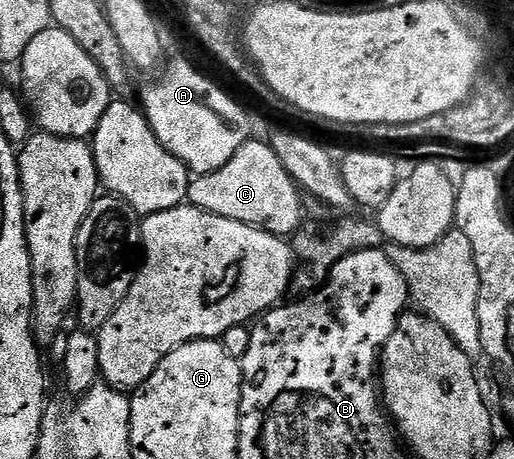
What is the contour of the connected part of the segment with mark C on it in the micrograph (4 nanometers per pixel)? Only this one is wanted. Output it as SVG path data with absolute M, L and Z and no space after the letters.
M257 141L240 145L240 149L236 149L236 153L232 157L232 161L228 161L228 165L224 165L207 175L191 178L188 196L189 202L193 206L204 209L208 213L228 217L232 221L250 223L253 227L260 227L263 231L271 231L273 235L283 237L293 236L304 222L301 198L303 199L303 196L300 194L298 184L290 176L288 169L284 169L284 165L280 161L280 157L274 152L273 146L269 142L257 143Z

